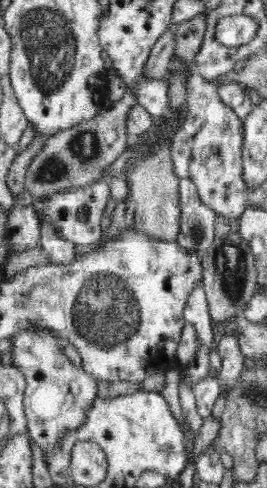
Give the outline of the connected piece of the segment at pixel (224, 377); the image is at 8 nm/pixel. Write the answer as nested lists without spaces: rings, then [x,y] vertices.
[[[231,332],[221,333],[218,341],[218,353],[222,359],[221,371],[217,373],[220,390],[230,392],[230,389],[236,384],[241,372],[245,369],[244,362],[246,357],[239,348],[239,340]]]

